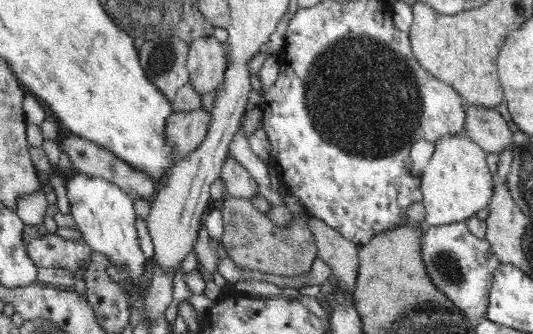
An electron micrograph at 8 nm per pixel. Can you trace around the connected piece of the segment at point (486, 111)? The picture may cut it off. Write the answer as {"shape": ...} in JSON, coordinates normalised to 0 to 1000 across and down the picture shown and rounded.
{"shape":[[[869,308],[867,395],[880,407],[912,458],[934,458],[944,431],[957,425],[961,377],[931,323],[902,311]]]}

